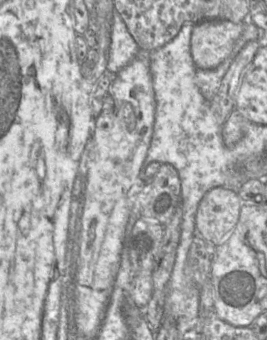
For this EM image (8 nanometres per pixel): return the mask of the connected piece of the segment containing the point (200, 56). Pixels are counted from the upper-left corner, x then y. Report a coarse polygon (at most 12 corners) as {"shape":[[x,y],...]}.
{"shape":[[205,20],[193,27],[196,69],[226,60],[242,23]]}

